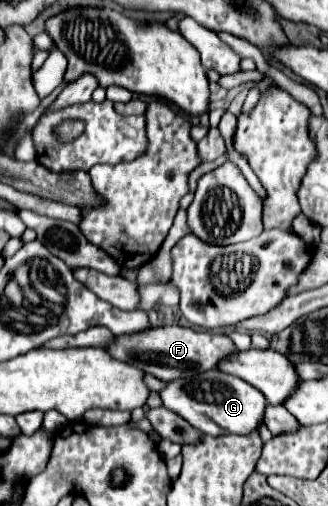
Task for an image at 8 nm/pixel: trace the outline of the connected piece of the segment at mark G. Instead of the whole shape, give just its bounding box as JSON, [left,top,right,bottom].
[160,369,266,437]

